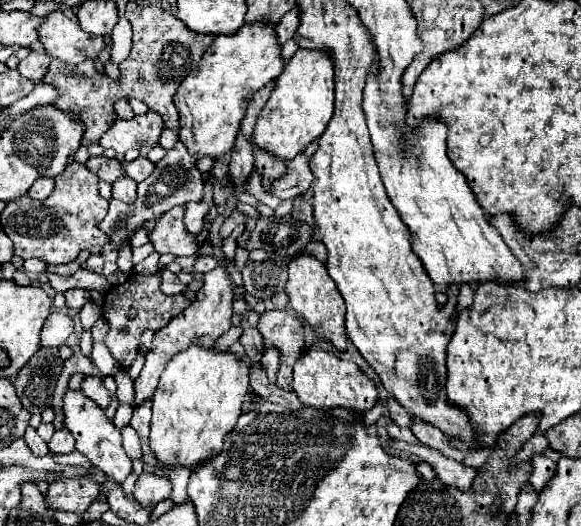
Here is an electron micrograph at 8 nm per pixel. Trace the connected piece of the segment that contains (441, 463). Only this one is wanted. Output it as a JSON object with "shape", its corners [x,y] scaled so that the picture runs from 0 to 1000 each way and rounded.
{"shape":[[[673,835],[673,850],[687,854],[687,857],[701,857],[718,865],[725,876],[738,880],[752,903],[752,911],[766,922],[780,922],[780,926],[811,926],[811,911],[818,907],[818,892],[800,888],[797,880],[787,880],[780,873],[769,873],[766,865],[759,865],[756,857],[731,850],[731,846],[704,846],[697,838],[687,835]]]}

